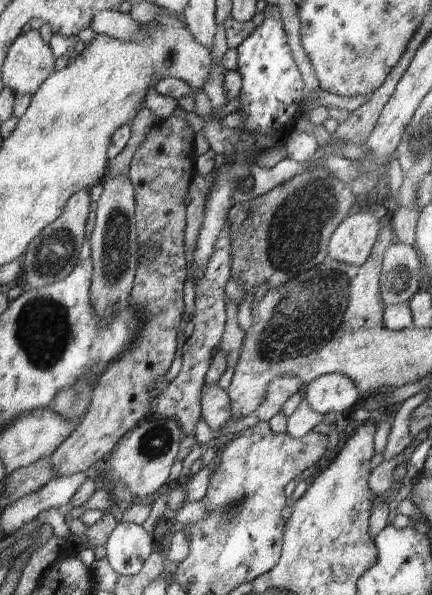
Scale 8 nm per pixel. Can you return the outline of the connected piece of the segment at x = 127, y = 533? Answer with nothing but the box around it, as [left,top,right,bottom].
[105,521,157,576]

